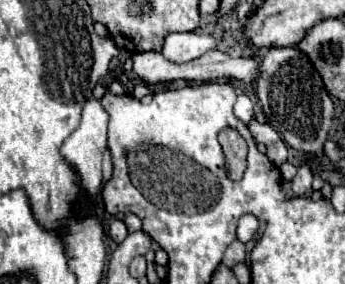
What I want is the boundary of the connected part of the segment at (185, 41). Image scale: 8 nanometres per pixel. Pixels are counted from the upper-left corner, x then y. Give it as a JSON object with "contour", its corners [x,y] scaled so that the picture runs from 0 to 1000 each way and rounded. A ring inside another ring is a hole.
{"contour":[[[565,109],[490,116],[467,187],[501,222],[542,222],[612,173],[629,173],[635,151],[641,137],[612,116],[565,116]]]}

